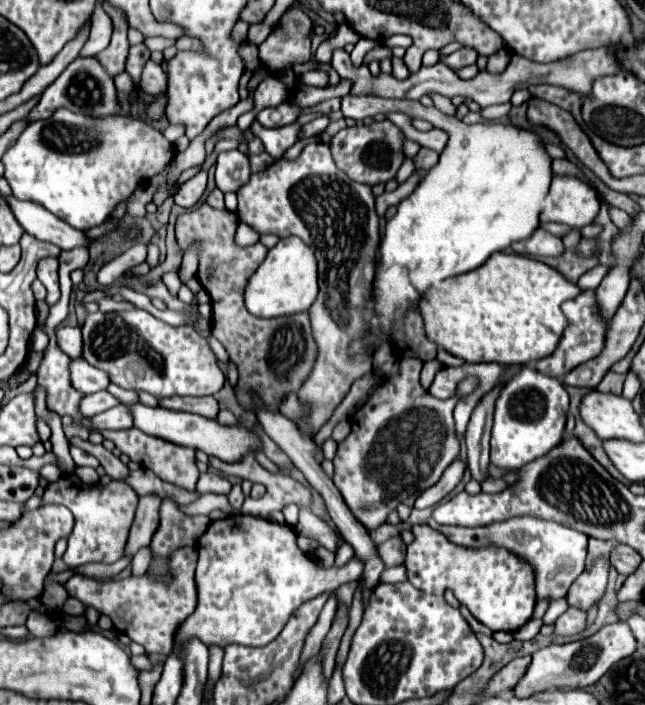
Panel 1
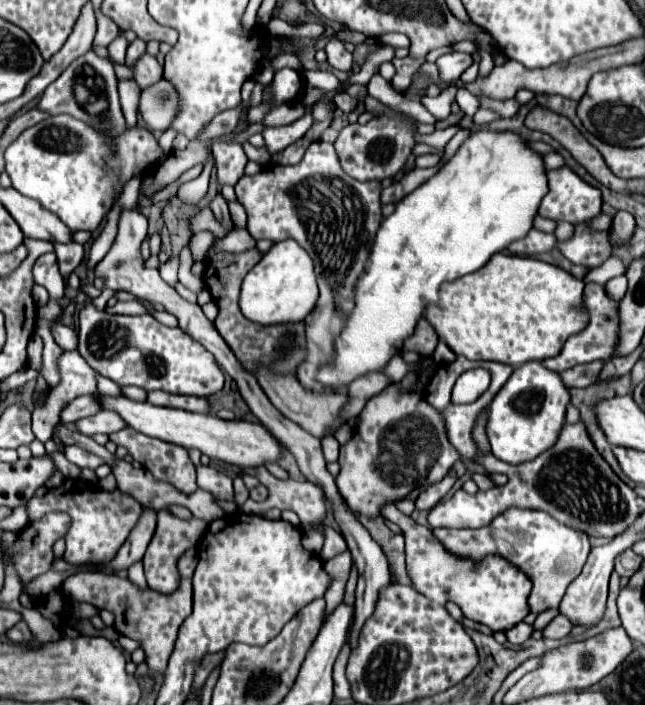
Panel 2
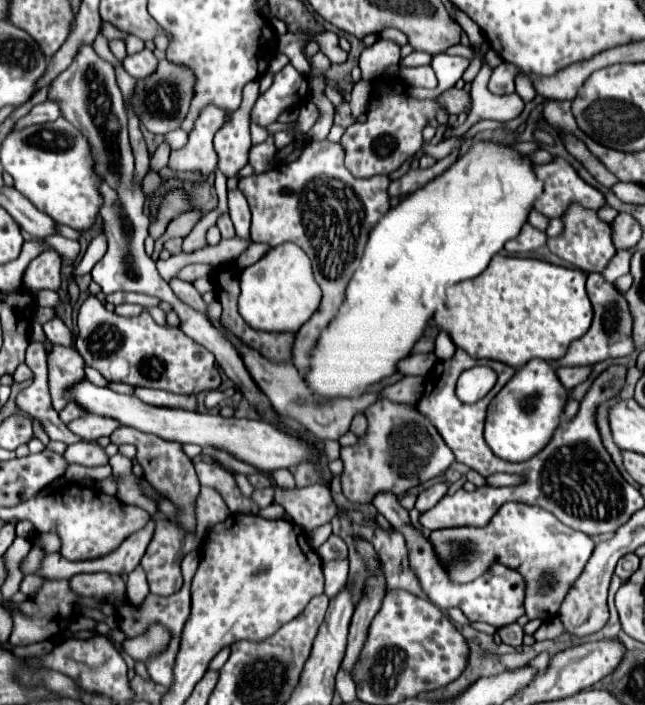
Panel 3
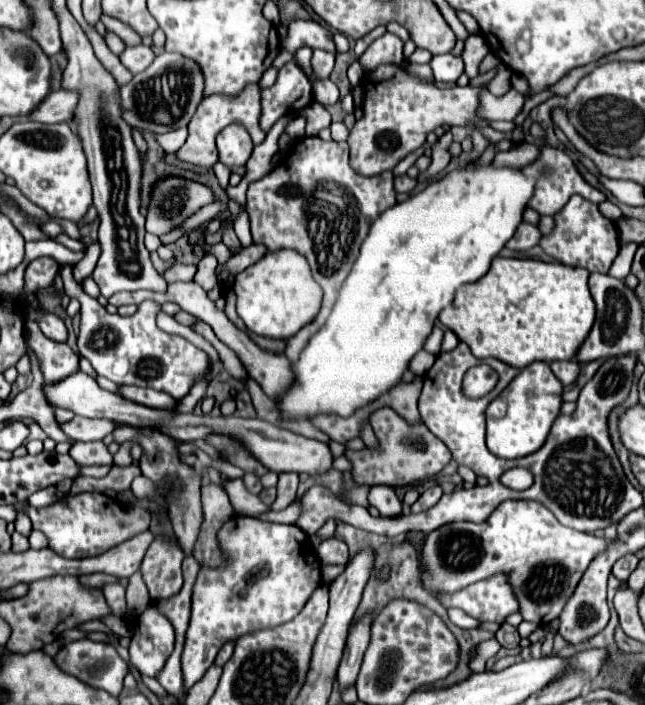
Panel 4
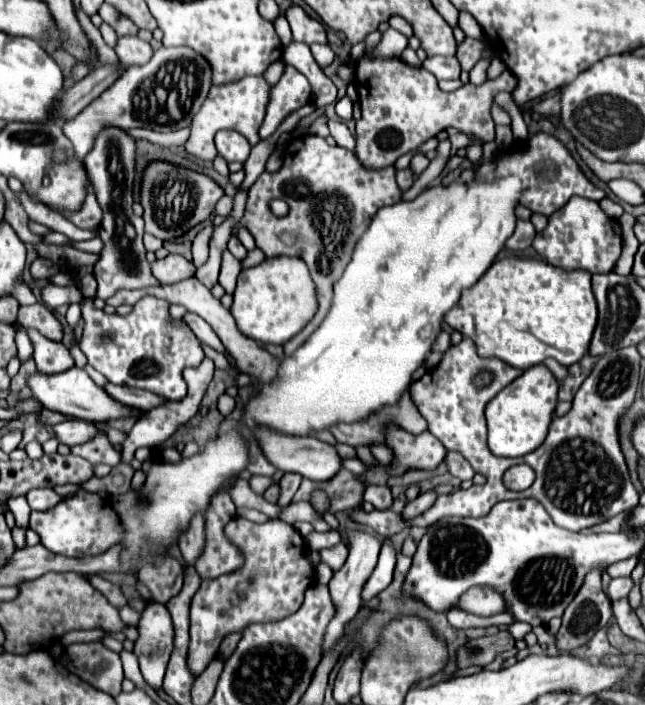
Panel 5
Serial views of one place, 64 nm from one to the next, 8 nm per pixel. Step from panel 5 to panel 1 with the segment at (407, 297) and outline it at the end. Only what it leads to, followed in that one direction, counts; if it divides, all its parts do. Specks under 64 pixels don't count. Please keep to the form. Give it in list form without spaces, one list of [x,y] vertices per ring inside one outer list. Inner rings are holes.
[[[380,98],[380,108],[384,114],[402,112],[410,118],[422,118],[432,122],[432,126],[442,128],[448,134],[448,142],[440,152],[440,160],[424,180],[420,180],[418,188],[398,204],[398,212],[386,224],[384,238],[380,242],[382,262],[376,268],[374,288],[372,288],[372,308],[374,318],[368,322],[370,340],[352,342],[352,352],[362,352],[368,344],[380,346],[382,334],[390,334],[394,324],[402,320],[404,306],[416,304],[418,298],[440,280],[450,276],[458,276],[482,266],[490,254],[506,250],[512,242],[520,242],[528,238],[538,228],[538,216],[542,212],[542,204],[548,196],[548,188],[552,182],[552,158],[548,156],[542,138],[532,130],[522,130],[512,124],[498,122],[480,122],[480,124],[464,124],[458,118],[450,118],[436,110],[434,106],[426,108],[418,100],[388,100]]]

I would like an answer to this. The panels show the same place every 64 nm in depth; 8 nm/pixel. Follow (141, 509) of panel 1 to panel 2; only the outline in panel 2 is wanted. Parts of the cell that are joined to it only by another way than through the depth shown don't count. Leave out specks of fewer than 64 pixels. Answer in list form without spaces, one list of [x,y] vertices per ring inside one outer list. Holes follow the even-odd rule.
[[[142,508],[142,516],[140,516],[136,528],[132,528],[124,546],[120,548],[116,558],[112,562],[108,562],[108,566],[112,566],[120,572],[128,566],[132,566],[136,560],[140,560],[154,536],[154,530],[156,530],[156,512],[152,508]]]

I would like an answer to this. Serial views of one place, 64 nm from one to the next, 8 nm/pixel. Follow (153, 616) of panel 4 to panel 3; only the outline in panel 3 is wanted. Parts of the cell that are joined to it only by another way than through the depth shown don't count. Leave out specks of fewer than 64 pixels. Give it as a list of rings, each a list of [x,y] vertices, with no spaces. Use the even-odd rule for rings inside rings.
[[[152,626],[146,634],[136,638],[126,638],[122,642],[124,652],[128,652],[132,658],[146,662],[156,652],[164,650],[164,644],[168,642],[168,632],[162,626]]]

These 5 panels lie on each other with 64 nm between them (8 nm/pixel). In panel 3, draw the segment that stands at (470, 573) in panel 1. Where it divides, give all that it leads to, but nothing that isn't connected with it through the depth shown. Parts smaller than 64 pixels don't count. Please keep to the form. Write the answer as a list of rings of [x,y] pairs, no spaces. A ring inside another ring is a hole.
[[[384,492],[384,494],[376,496],[372,504],[398,532],[404,534],[406,546],[408,546],[410,568],[416,574],[424,594],[436,606],[440,606],[444,610],[456,606],[466,614],[466,618],[470,622],[486,622],[494,628],[508,626],[524,614],[524,578],[516,570],[506,568],[502,564],[492,564],[492,568],[488,568],[488,572],[484,572],[484,576],[480,576],[472,584],[452,584],[452,580],[448,580],[448,572],[444,572],[444,566],[440,564],[440,560],[436,560],[436,552],[432,552],[432,542],[428,538],[424,538],[424,534],[410,522],[408,512],[400,506],[398,498],[392,496],[390,492]]]

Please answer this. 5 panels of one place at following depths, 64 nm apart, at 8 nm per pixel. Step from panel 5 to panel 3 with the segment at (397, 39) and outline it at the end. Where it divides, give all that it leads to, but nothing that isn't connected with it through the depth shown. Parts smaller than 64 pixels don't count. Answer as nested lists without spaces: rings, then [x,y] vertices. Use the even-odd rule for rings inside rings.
[[[376,40],[376,44],[366,48],[360,56],[362,80],[370,82],[374,78],[380,78],[386,66],[398,62],[400,62],[400,46],[394,44],[392,40]]]

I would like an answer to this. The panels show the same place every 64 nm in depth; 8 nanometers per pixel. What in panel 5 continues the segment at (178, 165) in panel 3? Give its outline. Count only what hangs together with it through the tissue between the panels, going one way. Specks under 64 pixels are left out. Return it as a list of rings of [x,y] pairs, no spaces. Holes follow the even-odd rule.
[[[248,76],[248,78],[242,78],[240,82],[234,82],[234,84],[210,88],[208,98],[204,100],[200,112],[194,116],[194,120],[190,124],[190,138],[184,144],[184,150],[198,160],[212,162],[218,154],[216,146],[214,146],[214,134],[222,128],[238,130],[240,134],[244,134],[248,138],[248,142],[252,146],[256,146],[260,142],[258,128],[264,120],[264,112],[266,112],[266,104],[268,104],[268,92],[270,92],[270,86],[266,84],[266,80],[262,76]]]

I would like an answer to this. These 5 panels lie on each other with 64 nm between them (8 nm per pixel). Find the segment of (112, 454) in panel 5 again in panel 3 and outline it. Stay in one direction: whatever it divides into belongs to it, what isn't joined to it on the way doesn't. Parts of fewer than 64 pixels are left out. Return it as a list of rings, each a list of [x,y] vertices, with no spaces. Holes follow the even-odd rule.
[[[86,442],[70,444],[64,452],[64,458],[70,464],[80,464],[80,466],[88,466],[88,468],[108,464],[108,456],[106,456],[104,448],[100,448],[98,444],[86,444]]]

